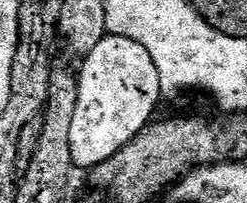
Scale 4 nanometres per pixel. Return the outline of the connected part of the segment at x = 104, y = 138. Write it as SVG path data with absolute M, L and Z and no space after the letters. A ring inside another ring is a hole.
M107 34L106 39L100 41L100 45L96 45L96 49L92 49L92 53L85 55L81 63L82 67L80 66L78 71L76 117L72 117L72 161L75 168L82 169L82 167L87 167L87 169L93 169L99 167L104 161L108 161L108 157L112 157L112 153L124 149L124 145L128 145L128 141L132 141L132 137L136 137L136 133L140 133L140 129L144 129L147 123L155 118L154 110L158 107L158 99L161 100L163 98L163 93L160 89L160 73L156 73L156 65L152 61L148 49L144 49L144 45L140 45L128 37Z

